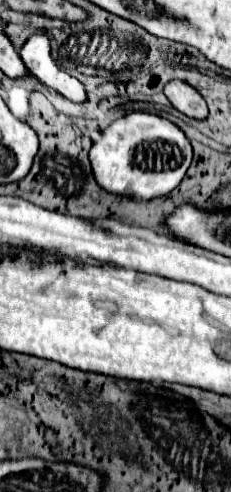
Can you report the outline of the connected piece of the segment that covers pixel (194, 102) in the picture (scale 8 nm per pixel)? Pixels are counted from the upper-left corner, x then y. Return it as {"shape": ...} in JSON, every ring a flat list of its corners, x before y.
{"shape":[[171,80,167,86,165,86,165,96,169,98,169,102,185,116,189,118,197,118,197,120,203,120,207,118,209,110,207,110,207,104,205,100,201,98,201,94,185,84,183,80]]}

